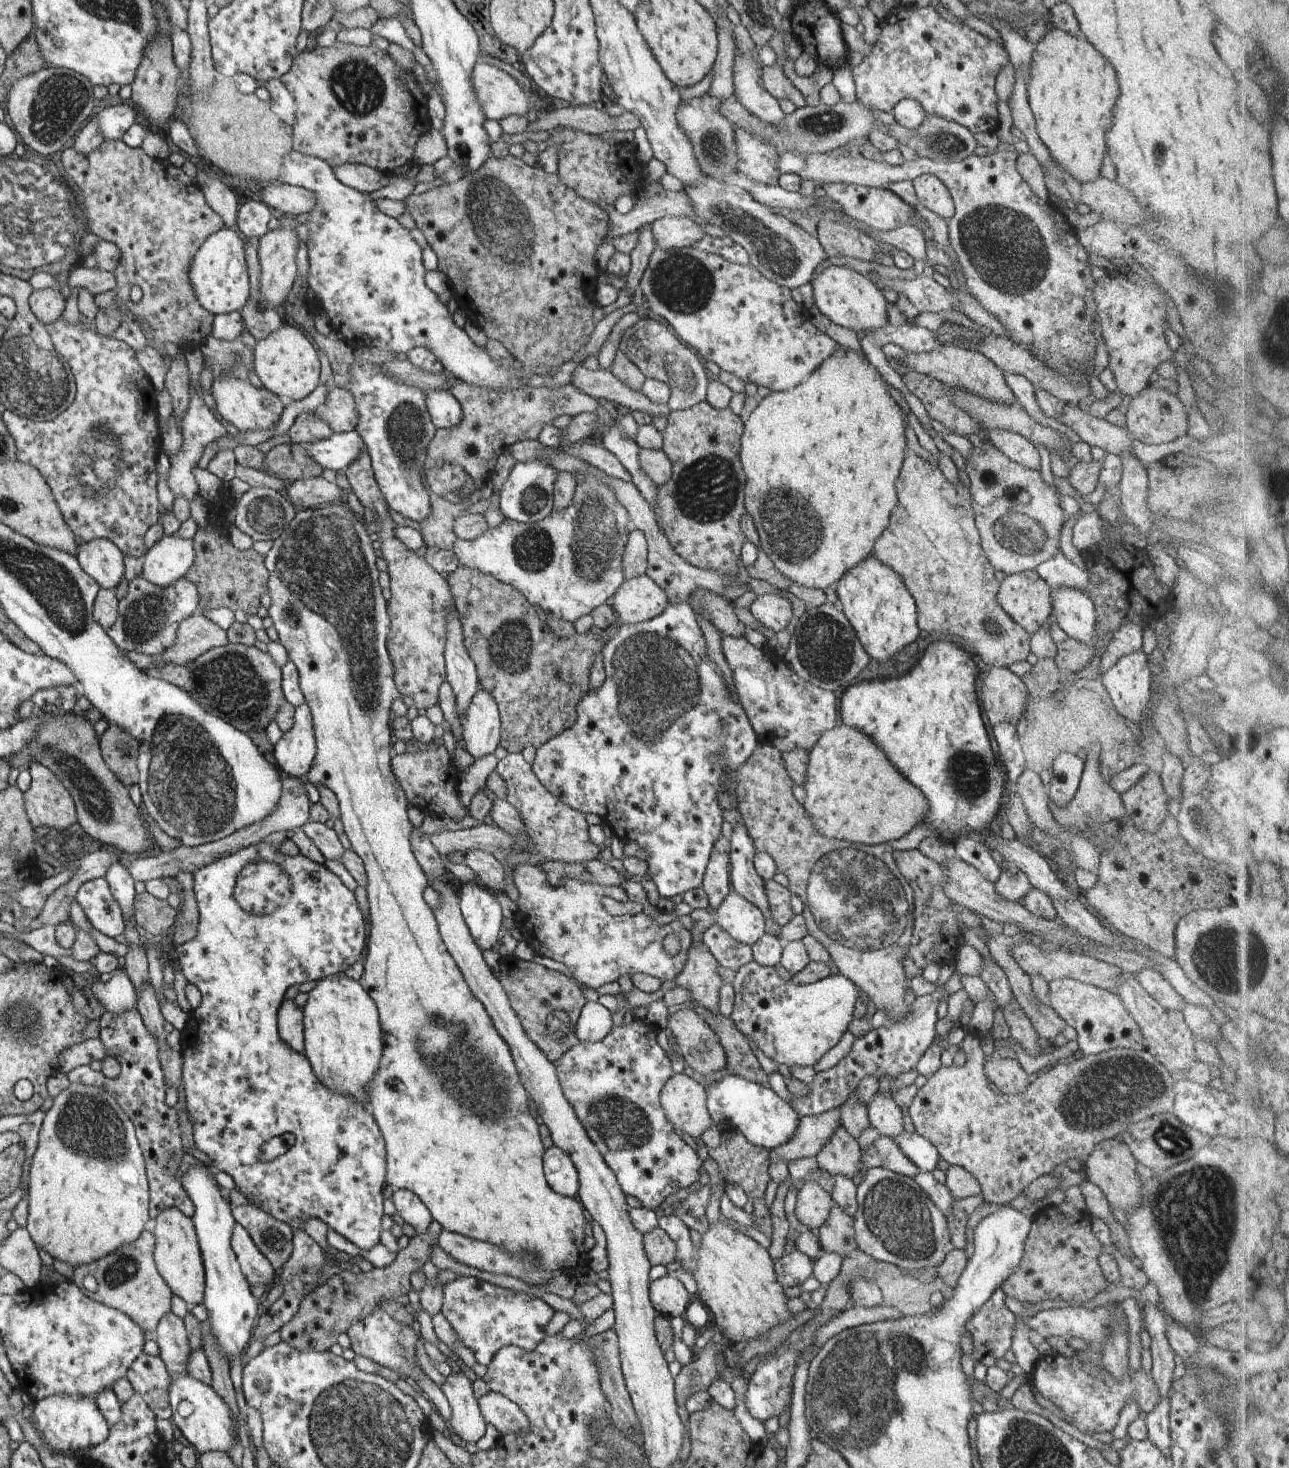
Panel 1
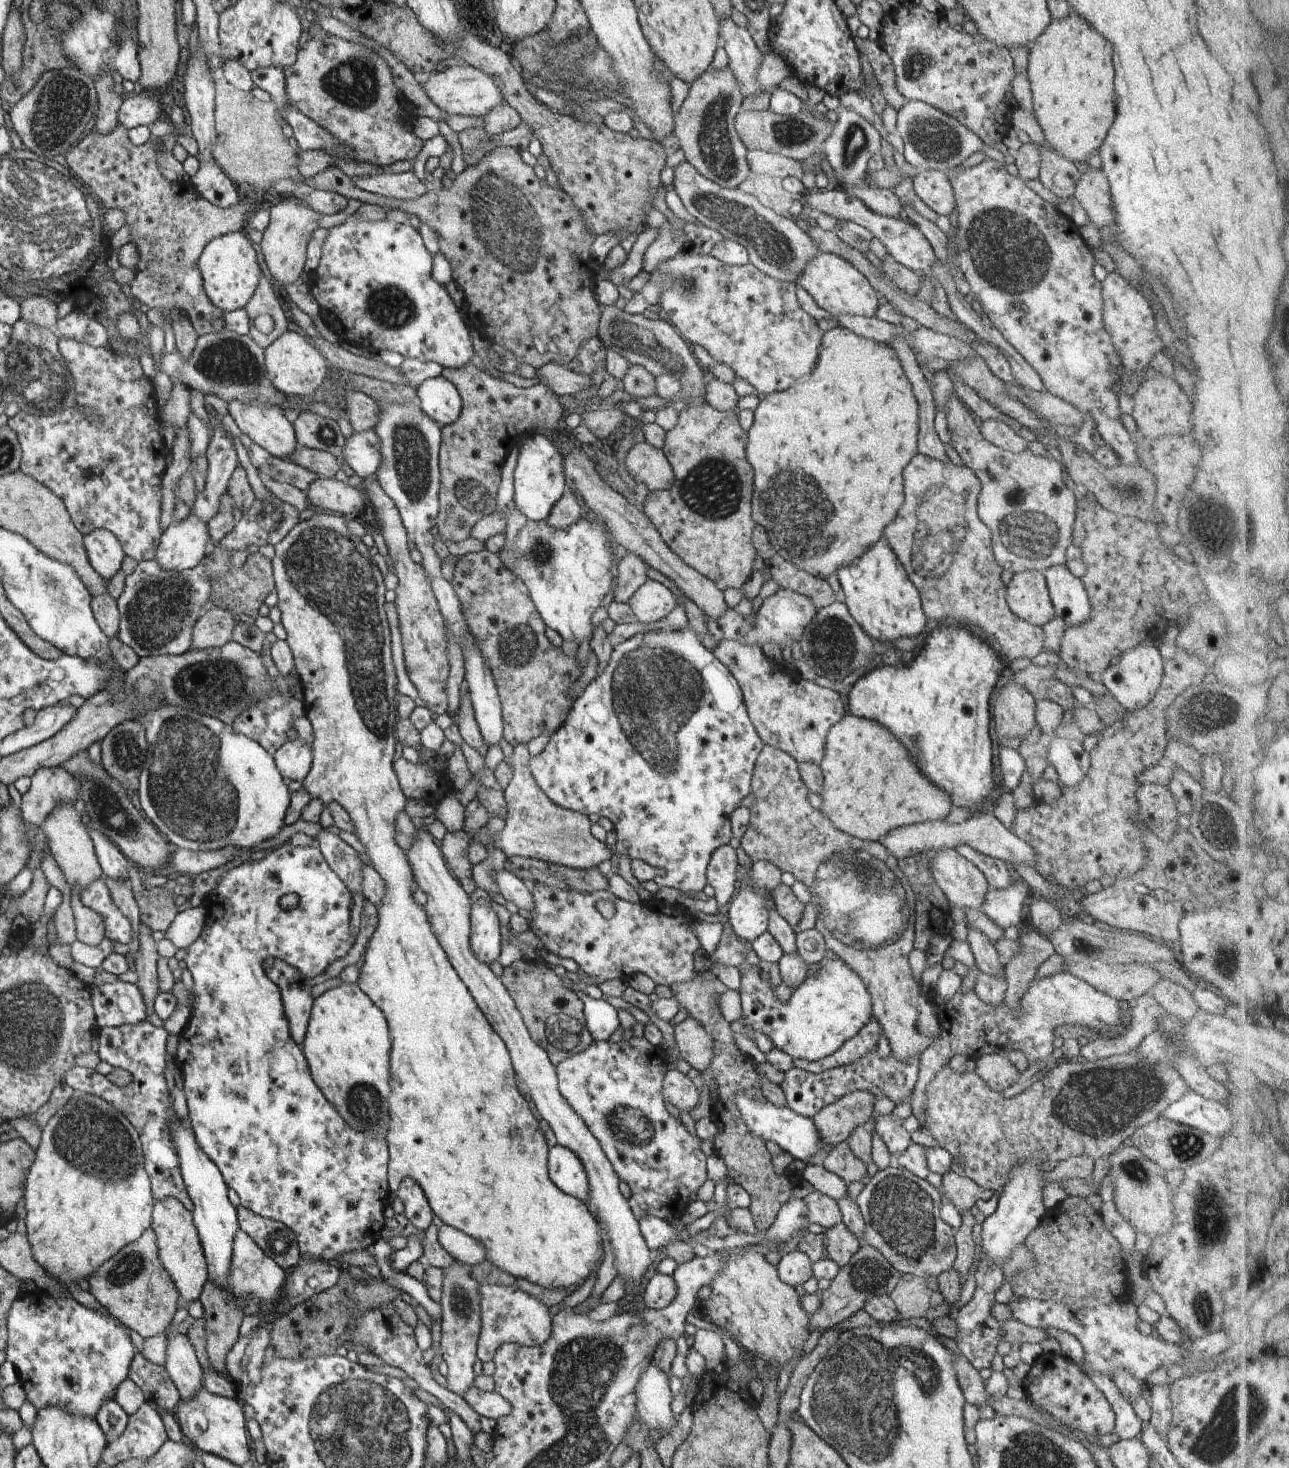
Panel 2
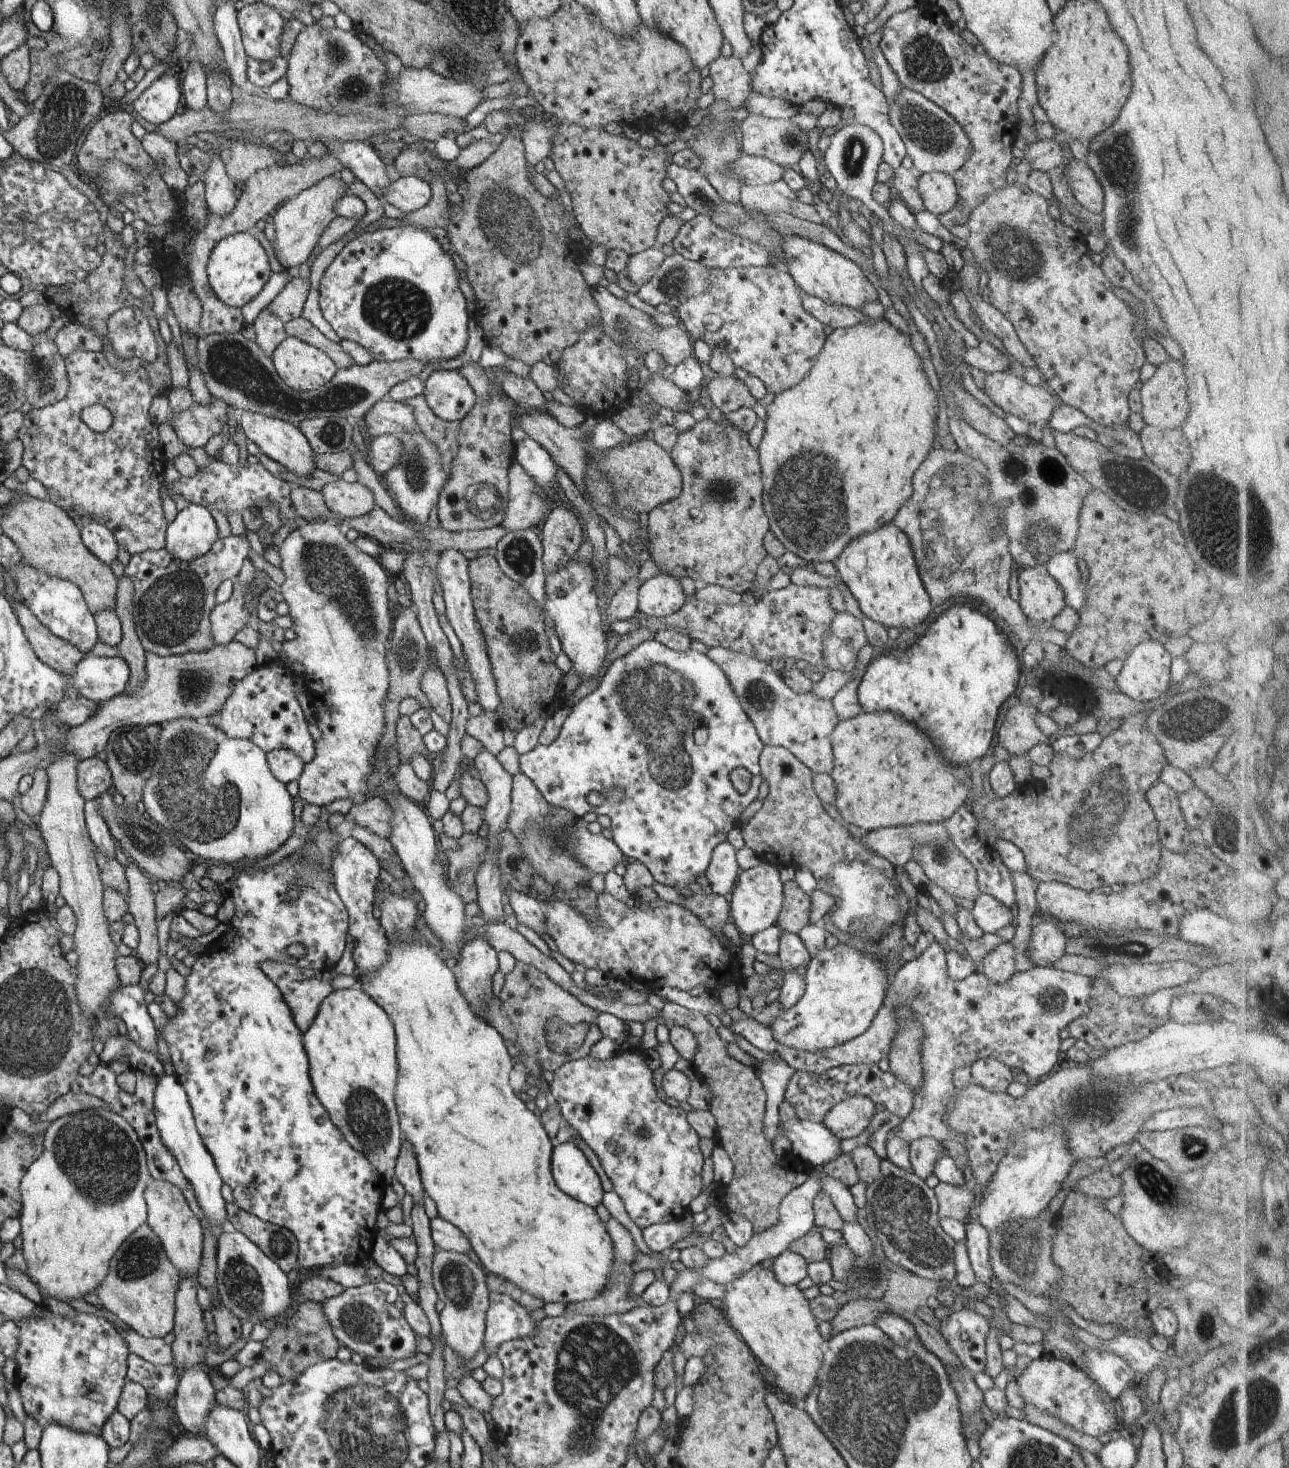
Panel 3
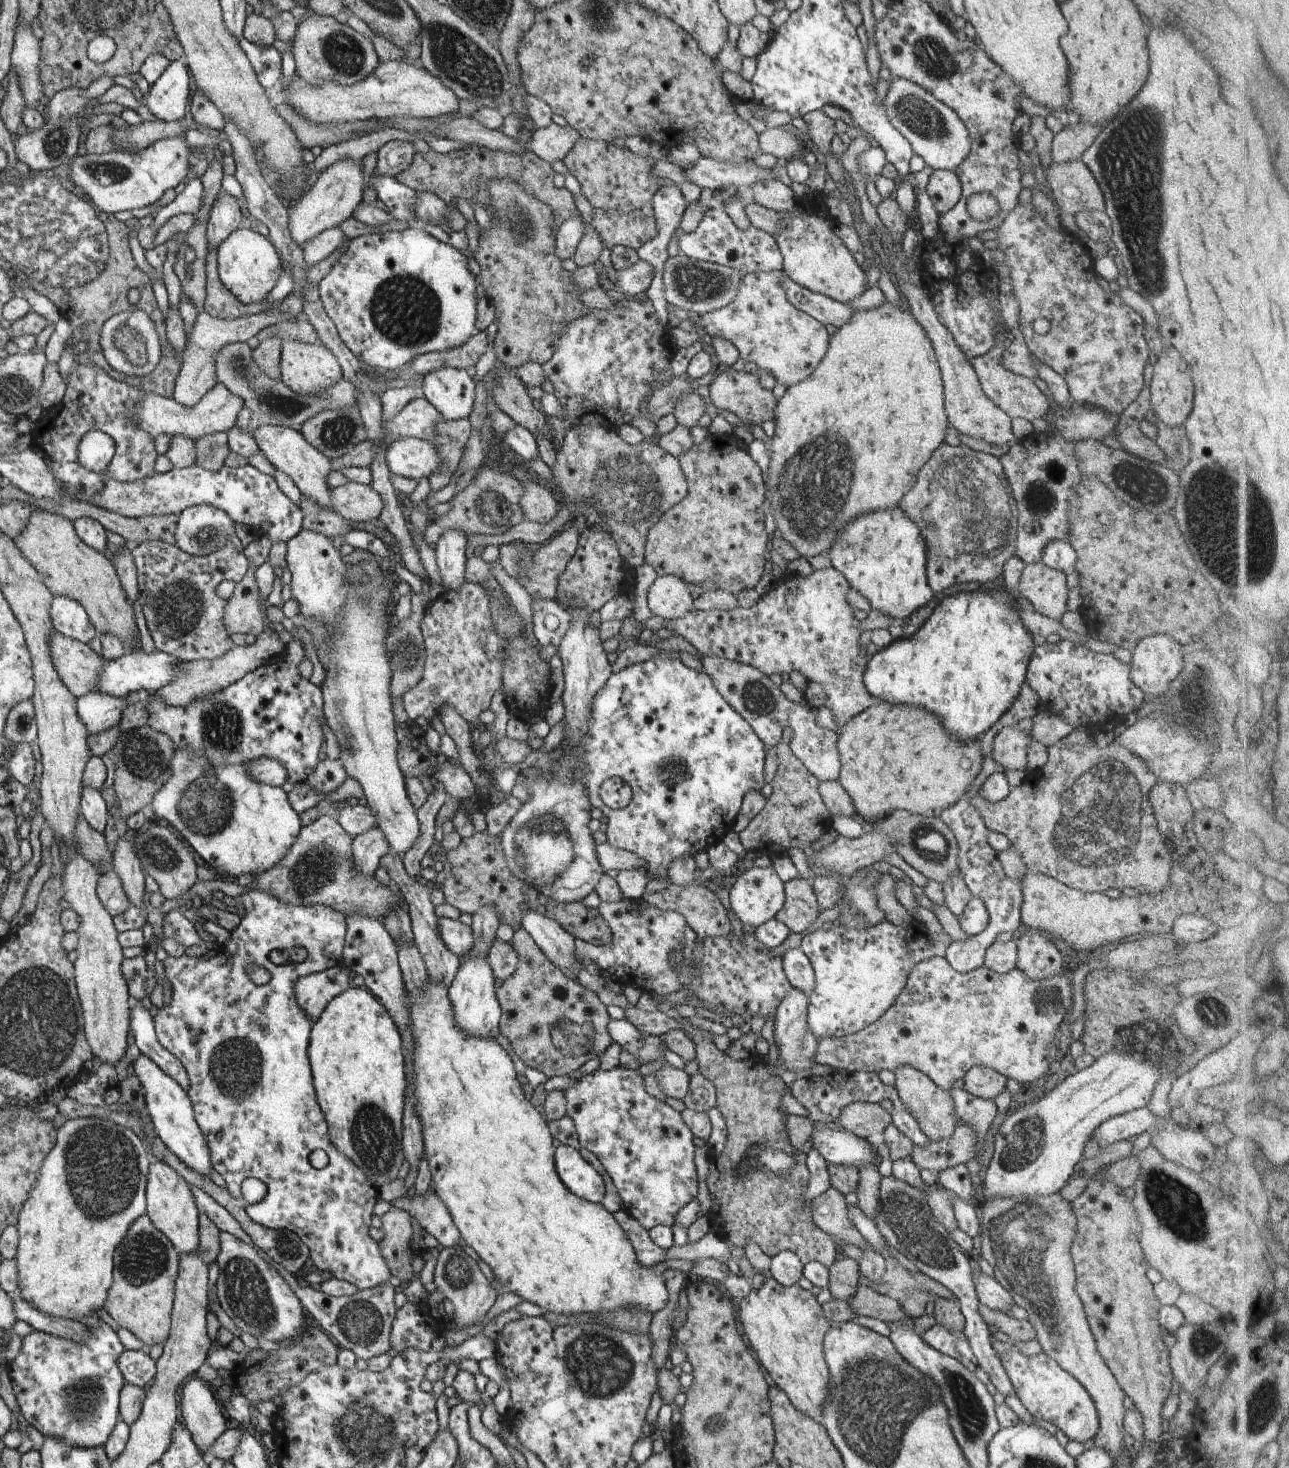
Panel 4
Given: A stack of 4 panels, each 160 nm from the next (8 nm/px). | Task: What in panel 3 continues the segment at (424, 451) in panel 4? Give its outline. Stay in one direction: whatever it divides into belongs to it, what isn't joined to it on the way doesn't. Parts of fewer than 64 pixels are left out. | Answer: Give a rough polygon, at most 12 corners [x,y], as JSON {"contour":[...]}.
{"contour":[[372,437],[367,463],[382,478],[400,461],[402,442]]}

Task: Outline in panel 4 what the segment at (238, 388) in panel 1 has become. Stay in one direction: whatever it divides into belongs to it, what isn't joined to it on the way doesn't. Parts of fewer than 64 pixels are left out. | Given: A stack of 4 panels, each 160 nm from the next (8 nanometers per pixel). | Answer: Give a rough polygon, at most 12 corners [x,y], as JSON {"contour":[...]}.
{"contour":[[259,426],[254,440],[300,493],[332,509],[331,460],[300,431]]}

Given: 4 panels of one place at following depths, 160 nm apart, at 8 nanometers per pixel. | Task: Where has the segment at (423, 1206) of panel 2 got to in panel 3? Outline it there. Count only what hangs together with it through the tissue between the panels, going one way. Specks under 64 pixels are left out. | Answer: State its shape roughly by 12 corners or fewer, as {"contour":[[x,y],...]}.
{"contour":[[410,1142],[402,1143],[395,1176],[414,1205],[425,1191]]}

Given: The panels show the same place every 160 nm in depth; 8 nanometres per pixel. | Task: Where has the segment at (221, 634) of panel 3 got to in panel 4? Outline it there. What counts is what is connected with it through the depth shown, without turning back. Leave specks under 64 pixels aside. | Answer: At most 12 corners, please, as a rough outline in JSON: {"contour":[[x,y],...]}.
{"contour":[[255,571],[234,588],[224,610],[228,634],[263,635]]}

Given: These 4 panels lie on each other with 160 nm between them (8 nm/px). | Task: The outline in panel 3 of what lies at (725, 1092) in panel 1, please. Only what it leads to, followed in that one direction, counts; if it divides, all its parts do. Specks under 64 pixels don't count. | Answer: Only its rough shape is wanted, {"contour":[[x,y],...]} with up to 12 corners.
{"contour":[[782,1119],[791,1153],[810,1169],[841,1153],[822,1123]]}

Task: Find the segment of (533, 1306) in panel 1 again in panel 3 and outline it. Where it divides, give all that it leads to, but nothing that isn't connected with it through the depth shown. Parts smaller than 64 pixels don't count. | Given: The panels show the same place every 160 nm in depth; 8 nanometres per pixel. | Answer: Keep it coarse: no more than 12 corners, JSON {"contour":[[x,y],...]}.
{"contour":[[509,1290],[490,1292],[483,1343],[504,1342],[530,1338],[530,1311]]}

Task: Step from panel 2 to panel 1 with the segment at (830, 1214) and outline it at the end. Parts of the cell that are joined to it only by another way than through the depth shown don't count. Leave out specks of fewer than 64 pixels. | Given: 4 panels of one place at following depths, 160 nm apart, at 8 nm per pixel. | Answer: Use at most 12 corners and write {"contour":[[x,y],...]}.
{"contour":[[816,1181],[797,1196],[795,1215],[812,1231],[828,1219],[833,1197]]}

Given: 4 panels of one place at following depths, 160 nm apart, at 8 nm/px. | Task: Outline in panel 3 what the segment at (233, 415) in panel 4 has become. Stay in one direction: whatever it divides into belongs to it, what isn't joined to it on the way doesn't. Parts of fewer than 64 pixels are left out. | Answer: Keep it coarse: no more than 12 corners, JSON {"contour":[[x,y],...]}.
{"contour":[[157,395],[157,419],[172,424],[186,448],[206,447],[228,421],[224,400],[194,403],[180,414]]}

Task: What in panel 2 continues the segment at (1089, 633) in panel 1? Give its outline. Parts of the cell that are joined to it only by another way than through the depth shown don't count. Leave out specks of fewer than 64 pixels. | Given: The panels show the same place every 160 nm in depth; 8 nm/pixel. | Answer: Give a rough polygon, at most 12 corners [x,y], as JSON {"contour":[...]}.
{"contour":[[1066,563],[1045,576],[1055,616],[1084,623],[1092,607]]}

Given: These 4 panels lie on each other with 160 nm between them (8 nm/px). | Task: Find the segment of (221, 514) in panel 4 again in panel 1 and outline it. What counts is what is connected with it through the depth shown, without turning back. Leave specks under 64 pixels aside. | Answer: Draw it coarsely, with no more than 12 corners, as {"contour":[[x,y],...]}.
{"contour":[[164,535],[143,558],[143,574],[170,586],[190,572],[193,539]]}

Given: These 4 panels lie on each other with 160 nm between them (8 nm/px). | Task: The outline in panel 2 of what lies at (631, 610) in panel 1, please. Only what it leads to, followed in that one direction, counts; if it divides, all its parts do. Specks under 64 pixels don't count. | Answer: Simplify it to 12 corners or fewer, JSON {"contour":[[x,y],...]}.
{"contour":[[646,580],[628,602],[638,621],[664,619],[677,603],[670,589]]}

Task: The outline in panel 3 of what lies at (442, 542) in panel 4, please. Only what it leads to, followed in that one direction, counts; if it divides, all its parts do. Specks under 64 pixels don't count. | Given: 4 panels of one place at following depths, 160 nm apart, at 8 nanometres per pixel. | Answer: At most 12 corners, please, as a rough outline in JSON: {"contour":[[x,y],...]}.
{"contour":[[440,553],[446,615],[468,662],[478,704],[498,712],[497,683],[478,628],[468,560]]}

